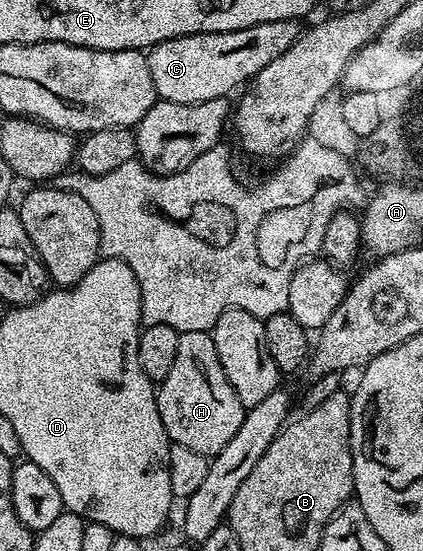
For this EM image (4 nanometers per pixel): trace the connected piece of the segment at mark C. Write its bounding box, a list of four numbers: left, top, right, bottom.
[148,21,300,103]

